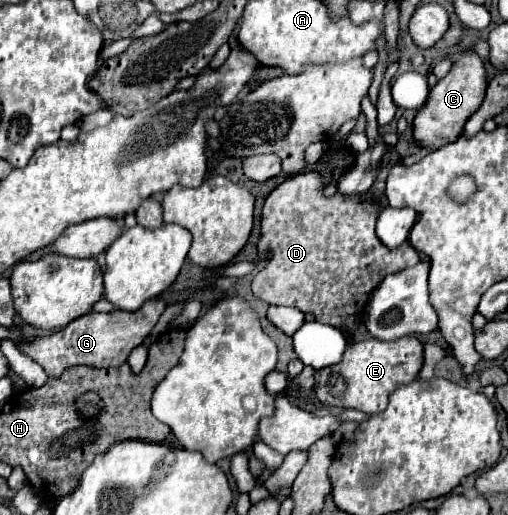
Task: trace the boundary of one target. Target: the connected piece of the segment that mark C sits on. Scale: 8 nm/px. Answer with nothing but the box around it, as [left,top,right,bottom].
[412,50,486,150]

